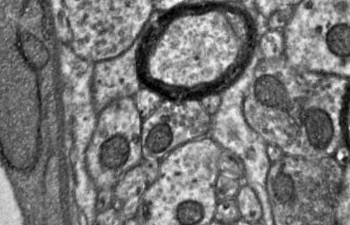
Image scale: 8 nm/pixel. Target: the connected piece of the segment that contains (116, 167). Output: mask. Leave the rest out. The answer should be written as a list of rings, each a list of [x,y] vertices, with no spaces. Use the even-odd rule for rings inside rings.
[[[133,97],[113,100],[99,114],[95,131],[86,150],[86,166],[97,189],[114,188],[124,174],[141,164],[142,117]]]

